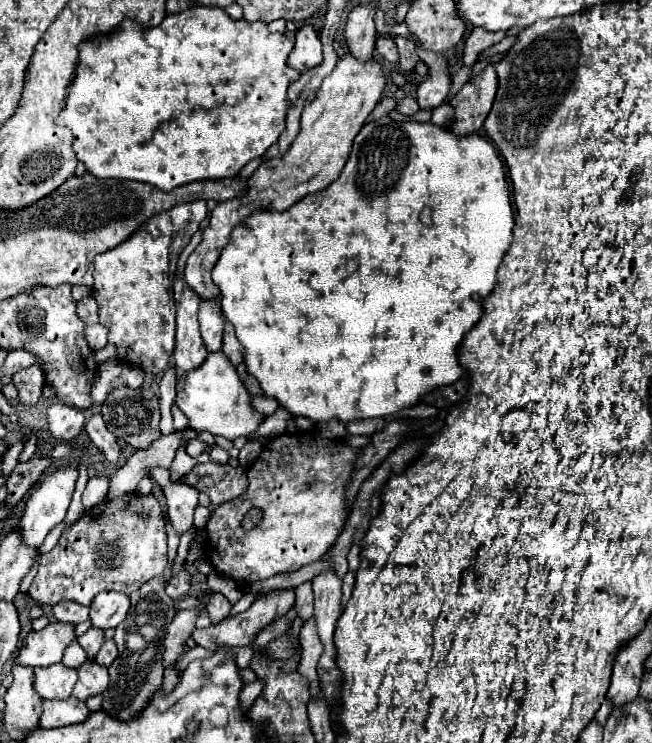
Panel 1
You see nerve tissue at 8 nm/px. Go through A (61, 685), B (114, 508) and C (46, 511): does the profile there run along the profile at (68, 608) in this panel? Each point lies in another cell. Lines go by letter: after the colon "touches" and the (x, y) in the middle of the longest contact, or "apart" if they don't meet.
A: apart
B: touches (71, 600)
C: apart

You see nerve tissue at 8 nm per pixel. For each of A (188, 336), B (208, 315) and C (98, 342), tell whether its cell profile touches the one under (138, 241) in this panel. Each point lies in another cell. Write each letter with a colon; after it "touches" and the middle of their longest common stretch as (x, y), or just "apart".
A: touches (175, 319)
B: apart
C: touches (107, 330)

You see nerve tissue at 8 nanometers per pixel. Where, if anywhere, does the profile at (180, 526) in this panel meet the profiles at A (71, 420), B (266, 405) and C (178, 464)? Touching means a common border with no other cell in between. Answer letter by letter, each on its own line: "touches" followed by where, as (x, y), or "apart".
A: apart
B: apart
C: touches (170, 479)

